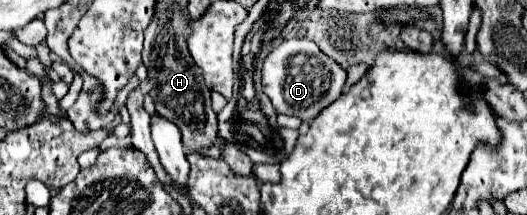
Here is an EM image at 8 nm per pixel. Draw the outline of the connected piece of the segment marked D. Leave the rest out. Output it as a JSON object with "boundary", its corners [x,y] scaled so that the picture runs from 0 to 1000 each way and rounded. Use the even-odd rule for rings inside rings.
{"boundary":[[[552,177],[537,186],[526,223],[518,223],[495,316],[499,344],[499,428],[510,447],[518,502],[545,540],[564,540],[571,558],[598,549],[613,502],[636,474],[655,400],[658,335],[639,307],[624,260],[609,251],[598,195],[583,177]]]}

